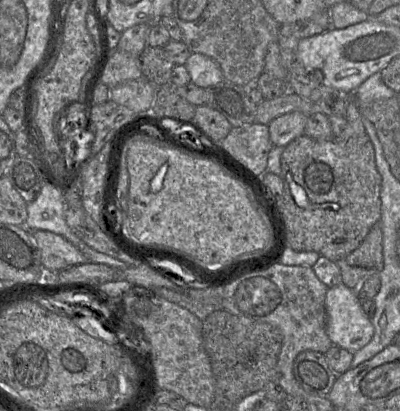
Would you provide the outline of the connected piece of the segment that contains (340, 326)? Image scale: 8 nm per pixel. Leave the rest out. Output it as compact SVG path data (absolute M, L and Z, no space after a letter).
M340 284L328 289L325 299L326 333L334 346L353 354L374 336L374 326L353 290Z

